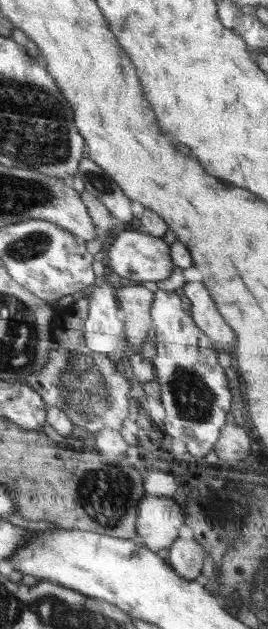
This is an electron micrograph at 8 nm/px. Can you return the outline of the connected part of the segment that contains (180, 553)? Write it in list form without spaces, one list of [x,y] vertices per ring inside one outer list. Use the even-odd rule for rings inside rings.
[[[178,538],[169,548],[170,565],[183,578],[194,580],[201,575],[202,563],[208,552],[196,539],[184,540]]]

